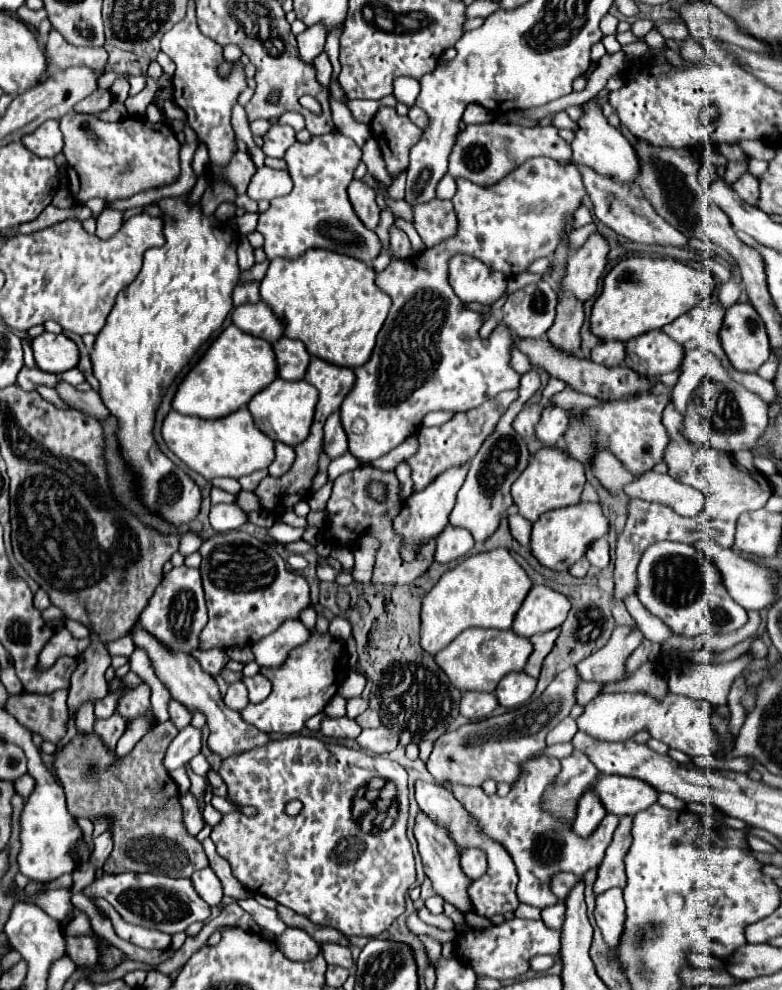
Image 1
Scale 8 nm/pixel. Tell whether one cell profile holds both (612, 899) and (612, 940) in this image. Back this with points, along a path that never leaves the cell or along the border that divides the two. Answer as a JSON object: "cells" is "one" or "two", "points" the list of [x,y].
{"cells":"one","points":[[612,920]]}

